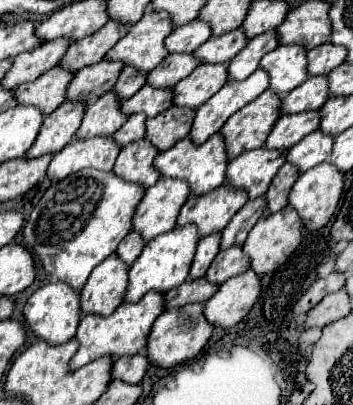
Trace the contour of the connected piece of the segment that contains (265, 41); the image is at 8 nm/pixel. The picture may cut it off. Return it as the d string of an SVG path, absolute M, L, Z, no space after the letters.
M267 31L263 35L257 35L253 39L247 41L247 45L241 49L241 53L237 53L229 65L227 65L227 81L243 81L247 79L259 65L259 59L273 51L277 47L277 39L275 39L275 31Z

